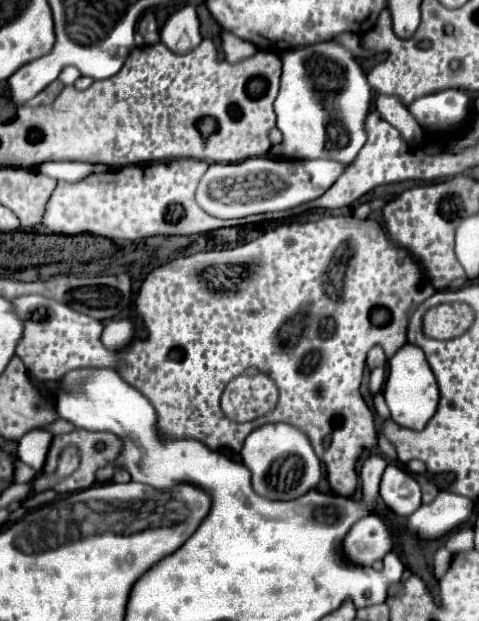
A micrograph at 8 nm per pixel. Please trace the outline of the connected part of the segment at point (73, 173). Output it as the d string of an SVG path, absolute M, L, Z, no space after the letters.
M43 162L37 170L45 176L49 176L49 178L55 178L55 180L75 182L75 180L83 180L91 174L105 172L107 166L103 166L103 164L85 164L85 162Z

